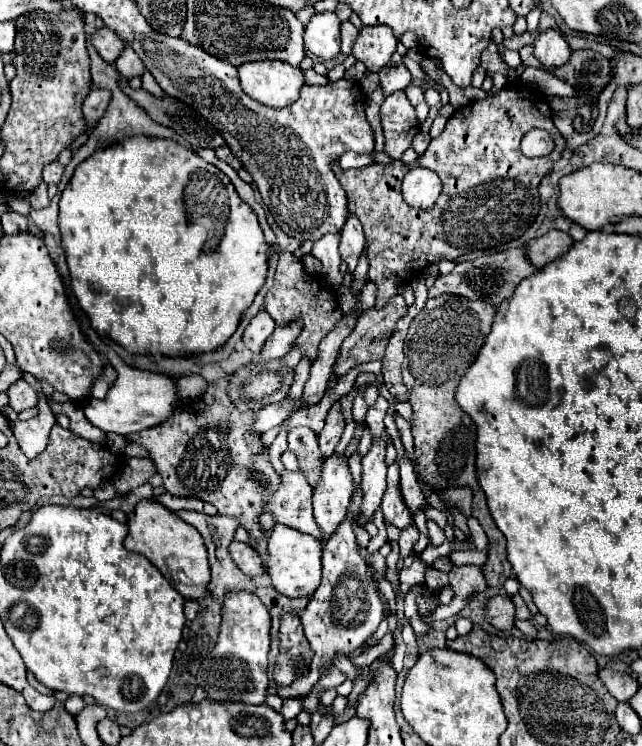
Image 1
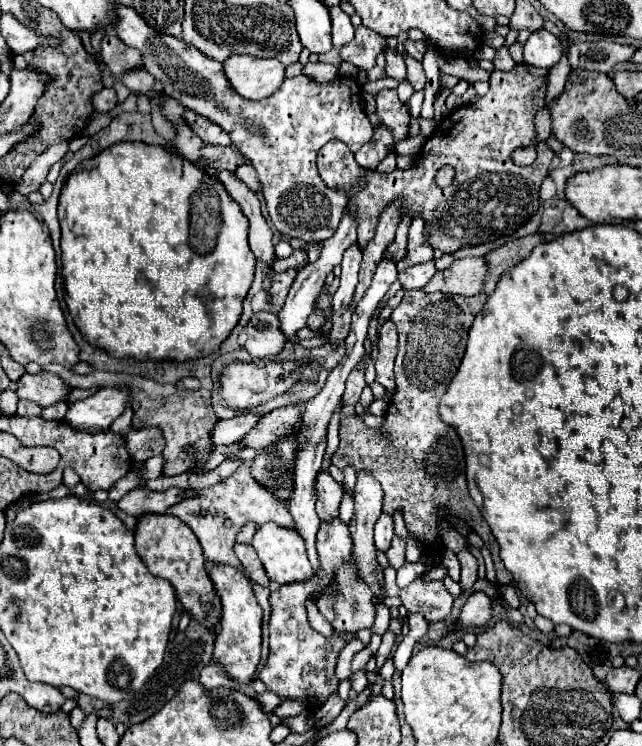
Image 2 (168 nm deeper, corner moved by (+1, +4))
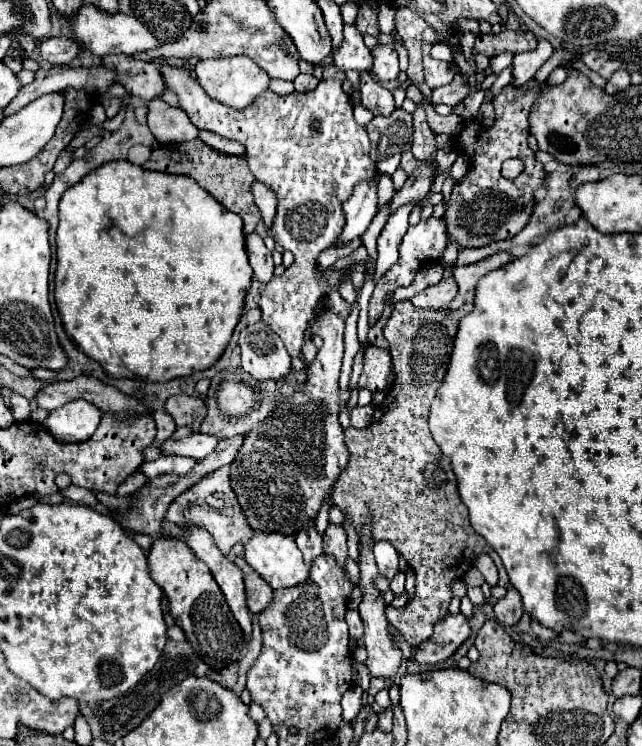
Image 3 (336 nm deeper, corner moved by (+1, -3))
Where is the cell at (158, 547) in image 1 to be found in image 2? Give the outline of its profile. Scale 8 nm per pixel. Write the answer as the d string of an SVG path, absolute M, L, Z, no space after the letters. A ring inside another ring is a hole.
M141 514L135 530L135 550L153 576L165 578L173 584L177 600L183 604L183 608L193 614L193 618L209 624L209 628L217 632L221 602L217 600L217 592L209 578L201 544L191 528L171 514Z

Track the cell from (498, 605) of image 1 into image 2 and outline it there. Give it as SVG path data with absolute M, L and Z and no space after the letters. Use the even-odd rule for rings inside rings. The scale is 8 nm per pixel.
M473 592L461 614L459 614L459 626L465 626L465 628L471 628L471 626L485 626L491 616L493 616L493 610L491 610L491 598L485 594L485 592Z

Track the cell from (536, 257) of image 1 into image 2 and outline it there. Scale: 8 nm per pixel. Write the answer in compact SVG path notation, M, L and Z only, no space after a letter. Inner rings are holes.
M531 234L531 236L525 236L525 238L517 238L513 242L507 242L505 246L489 252L485 258L489 260L489 268L493 268L493 272L489 272L489 280L485 280L483 292L491 294L497 286L497 280L503 274L507 274L513 266L523 262L529 256L529 252L537 244L543 244L543 242L545 242L543 234Z

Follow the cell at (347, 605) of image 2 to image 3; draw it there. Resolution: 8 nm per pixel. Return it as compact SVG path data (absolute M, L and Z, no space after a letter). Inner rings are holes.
M349 609L347 611L347 625L349 625L349 633L353 639L361 639L361 631L363 631L363 621L359 617L357 609Z

